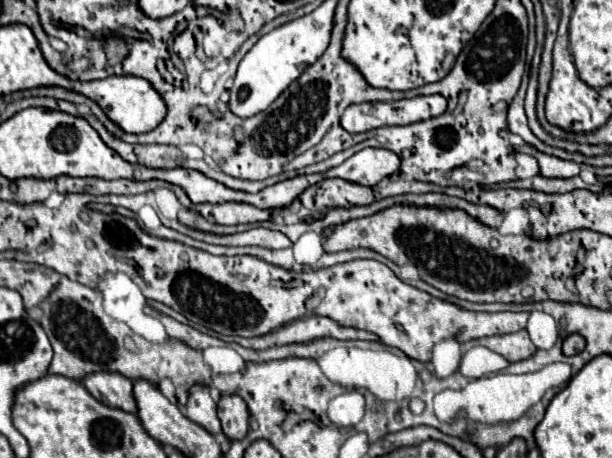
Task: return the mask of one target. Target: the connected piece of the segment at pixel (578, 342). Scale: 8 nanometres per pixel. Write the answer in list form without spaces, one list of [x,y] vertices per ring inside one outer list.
[[[568,335],[564,339],[562,351],[564,355],[578,355],[580,351],[584,351],[584,347],[586,347],[586,339],[582,335]]]

